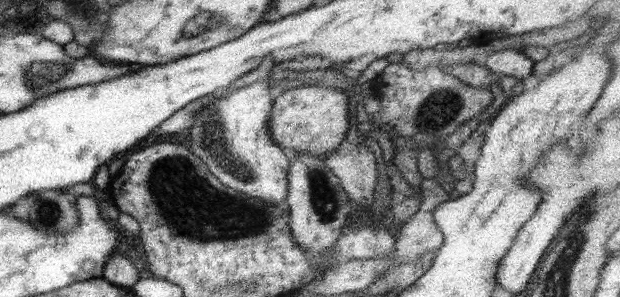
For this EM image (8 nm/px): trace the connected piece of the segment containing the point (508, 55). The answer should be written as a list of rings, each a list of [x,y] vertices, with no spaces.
[[[505,49],[489,54],[484,63],[492,72],[514,76],[516,80],[529,77],[533,73],[536,61],[523,57],[523,53],[515,49]]]

